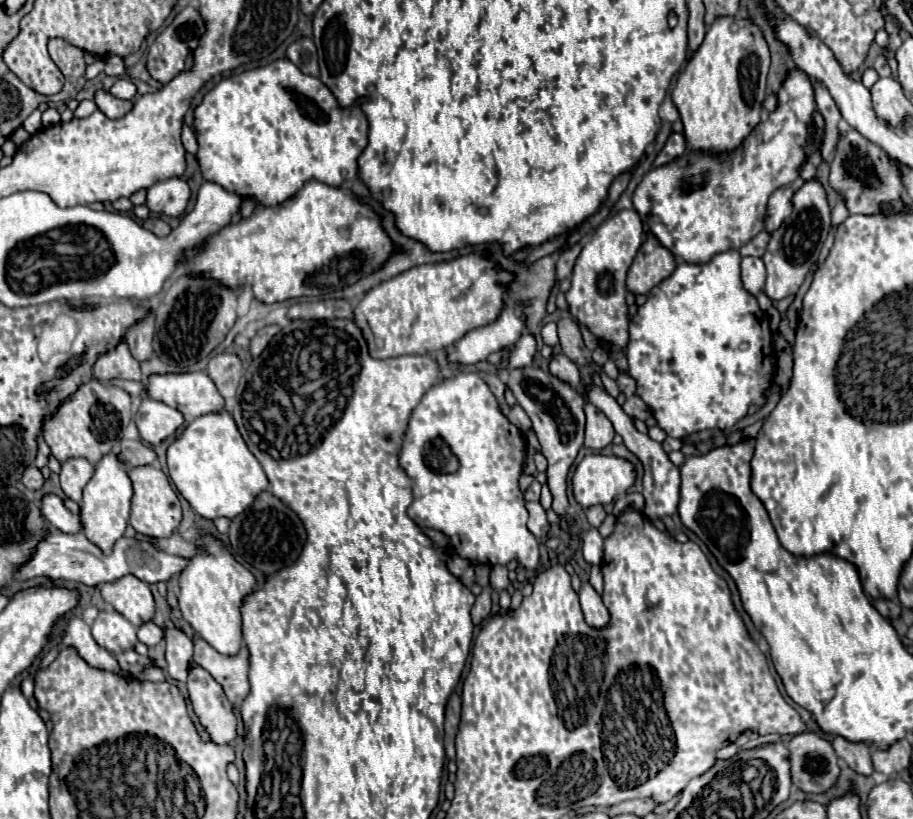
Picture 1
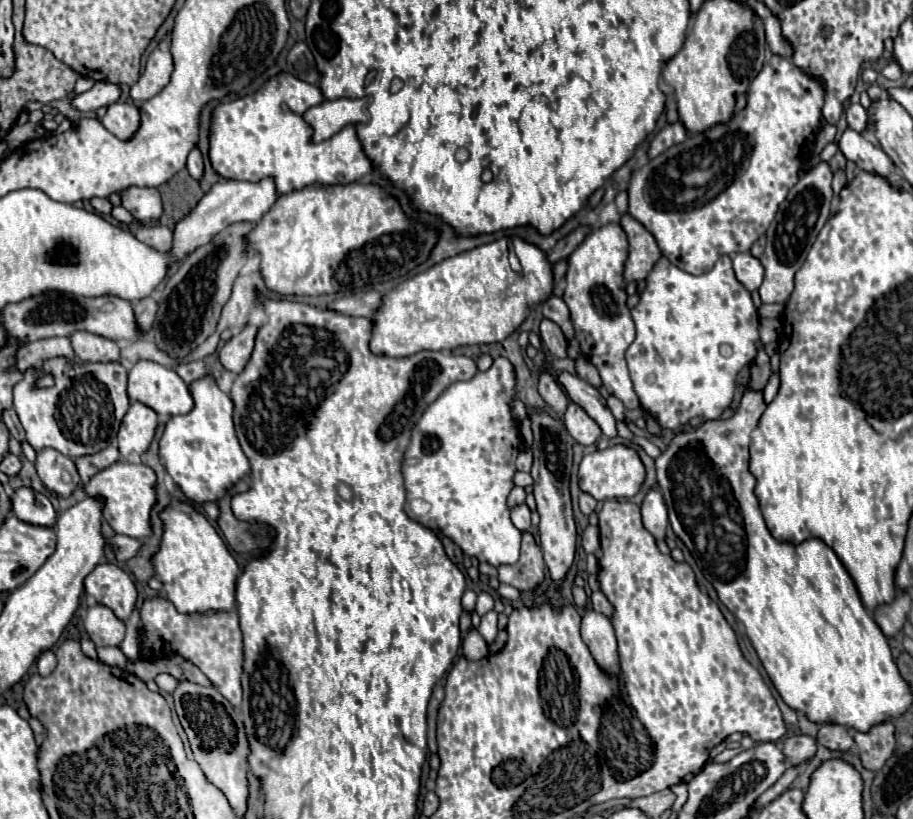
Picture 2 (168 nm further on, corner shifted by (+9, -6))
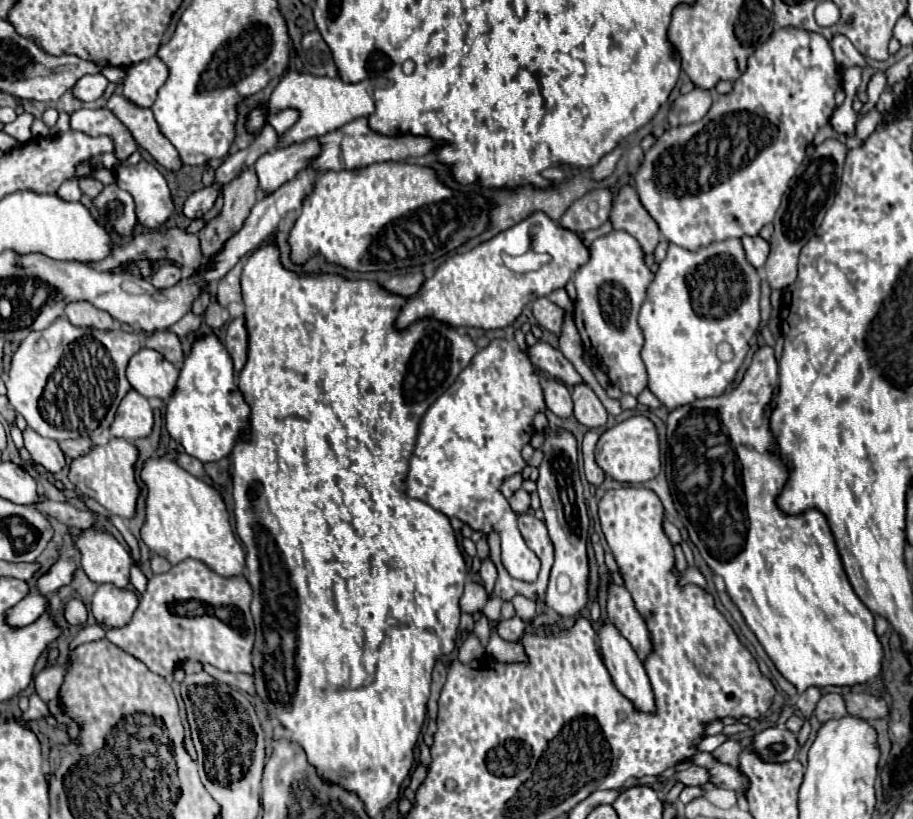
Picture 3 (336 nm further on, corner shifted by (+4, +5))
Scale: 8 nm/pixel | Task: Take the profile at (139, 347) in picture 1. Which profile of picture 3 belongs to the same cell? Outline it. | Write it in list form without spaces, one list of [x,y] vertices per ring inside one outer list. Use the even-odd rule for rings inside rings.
[[[162,264],[162,266],[152,274],[150,282],[152,282],[154,288],[164,290],[164,288],[176,286],[176,284],[180,282],[180,276],[182,276],[182,274],[180,274],[180,268],[178,268],[178,266],[174,266],[174,264]]]

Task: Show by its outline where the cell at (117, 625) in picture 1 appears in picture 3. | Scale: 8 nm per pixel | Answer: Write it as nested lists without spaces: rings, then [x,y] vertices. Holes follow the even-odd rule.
[[[112,584],[98,586],[92,598],[92,614],[98,624],[110,628],[122,628],[130,622],[134,610],[138,606],[136,592],[120,590]]]

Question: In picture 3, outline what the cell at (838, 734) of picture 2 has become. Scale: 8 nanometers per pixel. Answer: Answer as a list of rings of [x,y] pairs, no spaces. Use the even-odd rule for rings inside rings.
[[[826,694],[818,700],[816,704],[816,710],[814,710],[816,718],[824,724],[828,720],[838,720],[838,718],[844,718],[848,712],[846,712],[846,704],[844,704],[844,698],[840,694]]]

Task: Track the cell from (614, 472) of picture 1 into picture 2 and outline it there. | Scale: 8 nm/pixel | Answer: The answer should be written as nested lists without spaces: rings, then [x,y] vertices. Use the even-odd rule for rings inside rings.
[[[611,445],[603,451],[595,451],[583,457],[579,465],[579,483],[581,491],[593,495],[595,499],[619,499],[633,497],[645,481],[645,465],[639,459],[637,451],[625,445]]]

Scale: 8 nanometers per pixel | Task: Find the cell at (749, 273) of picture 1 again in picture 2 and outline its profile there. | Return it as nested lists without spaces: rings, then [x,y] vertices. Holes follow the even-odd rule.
[[[737,253],[733,257],[733,269],[735,269],[737,279],[749,291],[755,291],[761,285],[761,281],[763,281],[763,265],[751,253]]]

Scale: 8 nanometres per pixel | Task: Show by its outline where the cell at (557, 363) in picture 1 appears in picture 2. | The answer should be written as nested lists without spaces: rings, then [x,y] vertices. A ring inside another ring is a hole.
[[[541,373],[541,377],[539,377],[539,395],[549,405],[551,411],[555,411],[557,415],[565,413],[565,409],[569,405],[569,399],[563,393],[561,385],[549,373]]]

